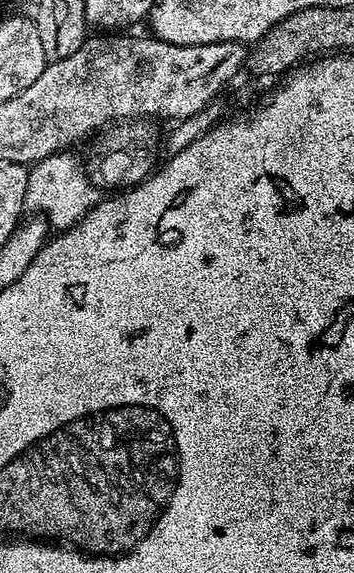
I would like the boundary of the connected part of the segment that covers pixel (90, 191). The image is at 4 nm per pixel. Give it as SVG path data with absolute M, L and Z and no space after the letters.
M68 151L57 152L54 156L43 158L29 168L25 207L38 208L40 215L47 218L50 229L64 230L74 228L81 217L86 216L97 205L99 189L89 178L89 173Z

